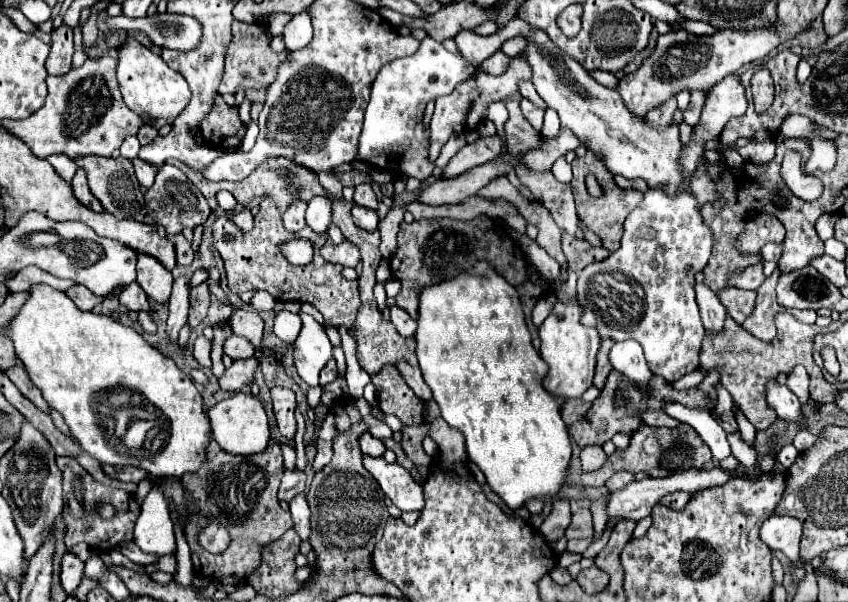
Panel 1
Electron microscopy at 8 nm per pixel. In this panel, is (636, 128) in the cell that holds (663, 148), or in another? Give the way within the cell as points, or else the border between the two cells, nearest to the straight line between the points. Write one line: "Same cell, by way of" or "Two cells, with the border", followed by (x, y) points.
Same cell, by way of (650, 136)

